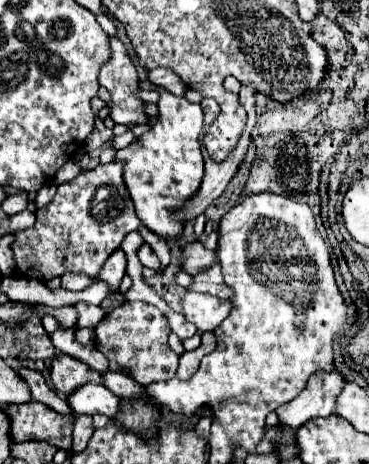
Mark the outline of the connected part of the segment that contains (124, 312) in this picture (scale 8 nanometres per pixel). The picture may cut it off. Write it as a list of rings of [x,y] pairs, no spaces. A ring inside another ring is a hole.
[[[124,302],[122,306],[116,306],[98,322],[94,334],[96,348],[110,360],[110,370],[114,370],[114,366],[130,366],[130,374],[134,374],[134,380],[138,380],[142,386],[170,380],[178,370],[178,354],[168,348],[168,320],[152,304]]]

